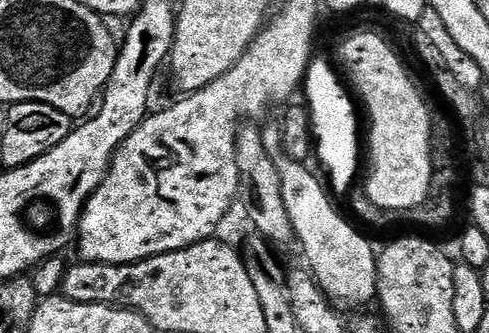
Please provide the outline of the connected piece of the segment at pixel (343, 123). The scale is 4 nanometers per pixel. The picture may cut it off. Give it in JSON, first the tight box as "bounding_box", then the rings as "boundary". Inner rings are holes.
{"bounding_box":[304,57,358,194],"boundary":[[[315,57],[311,61],[304,79],[304,94],[305,90],[316,143],[316,158],[318,154],[323,168],[330,173],[329,189],[334,194],[346,194],[358,170],[358,118],[354,115],[354,106],[345,88],[338,83],[333,68],[322,58]]]}

